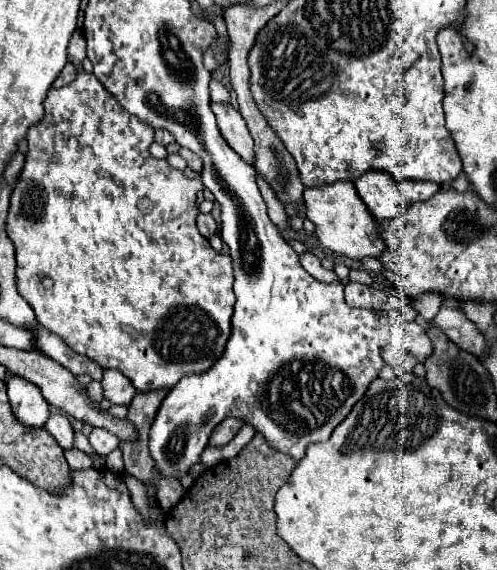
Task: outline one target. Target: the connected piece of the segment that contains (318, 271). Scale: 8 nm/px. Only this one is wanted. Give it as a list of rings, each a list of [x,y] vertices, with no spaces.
[[[305,252],[305,254],[299,254],[299,264],[315,278],[315,280],[321,280],[321,282],[337,282],[339,278],[333,274],[333,270],[325,270],[319,262],[317,256],[313,256],[311,252]]]

